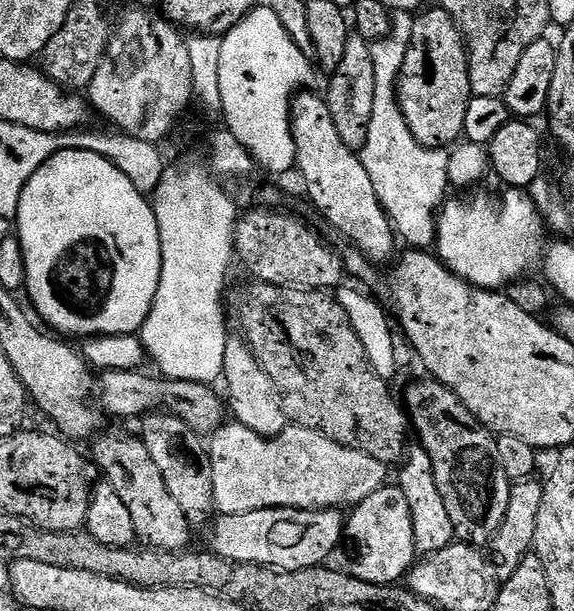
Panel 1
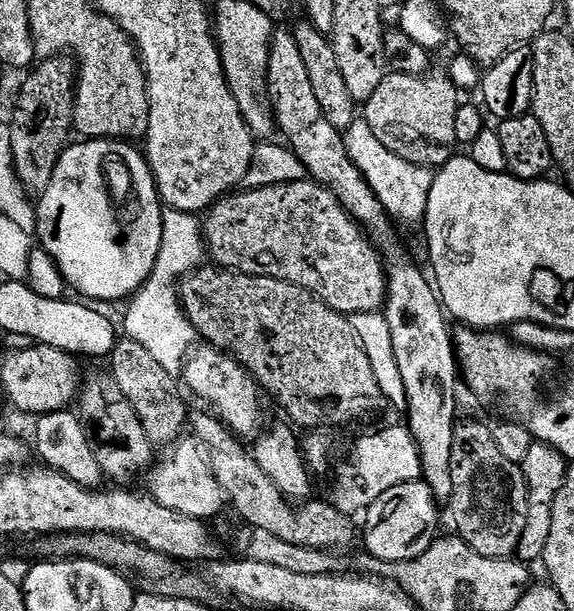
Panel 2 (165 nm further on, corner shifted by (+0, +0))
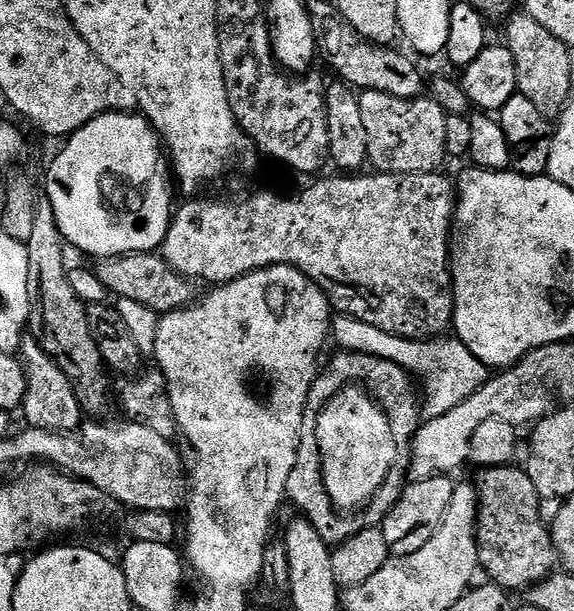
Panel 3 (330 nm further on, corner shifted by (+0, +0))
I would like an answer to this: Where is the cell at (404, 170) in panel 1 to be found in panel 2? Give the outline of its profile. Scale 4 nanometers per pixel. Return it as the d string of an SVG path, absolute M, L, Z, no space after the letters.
M358 118L348 129L345 129L344 137L353 164L366 178L367 184L382 202L389 217L408 224L421 223L429 202L430 188L433 186L433 171L406 162L389 151L382 142L378 141L377 136L370 130L369 124L362 118Z

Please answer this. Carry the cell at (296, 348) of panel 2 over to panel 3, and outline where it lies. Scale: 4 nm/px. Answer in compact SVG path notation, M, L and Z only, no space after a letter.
M129 252L127 256L105 256L95 261L94 267L98 278L102 278L102 286L106 286L113 297L138 302L157 314L187 308L198 296L197 285L178 274L165 262L163 255L156 252Z

